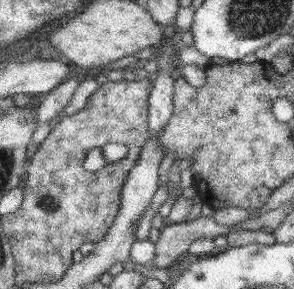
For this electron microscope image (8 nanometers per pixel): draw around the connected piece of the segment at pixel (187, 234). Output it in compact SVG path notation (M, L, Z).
M201 215L192 221L166 223L159 238L154 241L156 260L150 268L168 268L176 265L177 259L189 252L193 241L200 238L213 239L218 235L226 236L232 229L239 229L240 224L233 226L216 223L213 216Z

